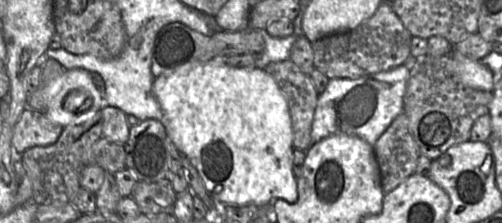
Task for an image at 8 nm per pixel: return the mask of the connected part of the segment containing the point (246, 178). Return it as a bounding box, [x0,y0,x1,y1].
[152,57,298,205]

